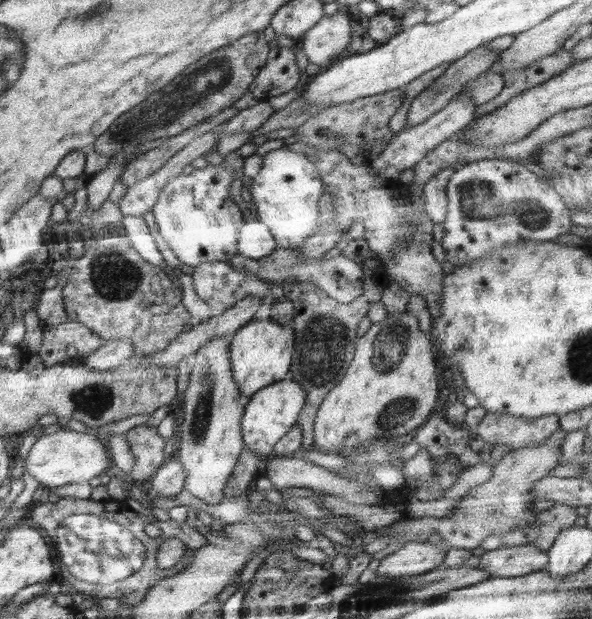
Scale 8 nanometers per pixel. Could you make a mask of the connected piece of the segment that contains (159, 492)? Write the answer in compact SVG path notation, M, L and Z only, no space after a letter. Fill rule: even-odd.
M177 456L160 466L152 476L152 490L149 495L153 497L175 498L183 491L185 485L185 470Z

